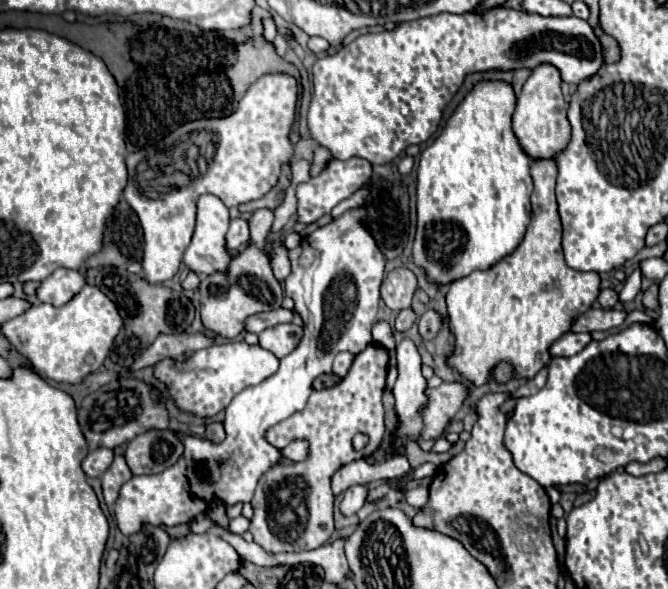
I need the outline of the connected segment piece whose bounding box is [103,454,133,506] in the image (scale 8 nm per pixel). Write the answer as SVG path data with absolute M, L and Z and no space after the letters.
M121 454L115 456L111 468L103 474L103 498L107 502L107 506L115 504L117 496L119 496L119 488L131 478L131 470L125 464L125 458Z

